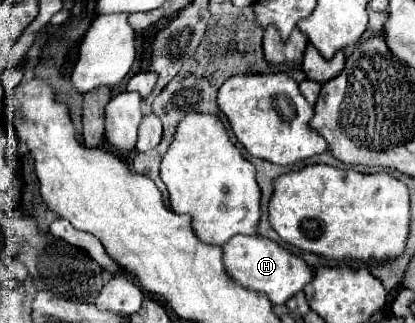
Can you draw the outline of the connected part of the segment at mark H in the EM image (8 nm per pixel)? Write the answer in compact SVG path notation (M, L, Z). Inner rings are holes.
M242 234L234 236L228 240L226 246L222 246L222 250L224 250L226 272L232 278L236 278L236 282L240 282L242 286L264 292L268 300L276 306L286 304L286 300L290 300L294 294L304 290L304 286L310 284L310 280L314 278L312 270L302 258L294 256L286 248L262 236L242 236Z

